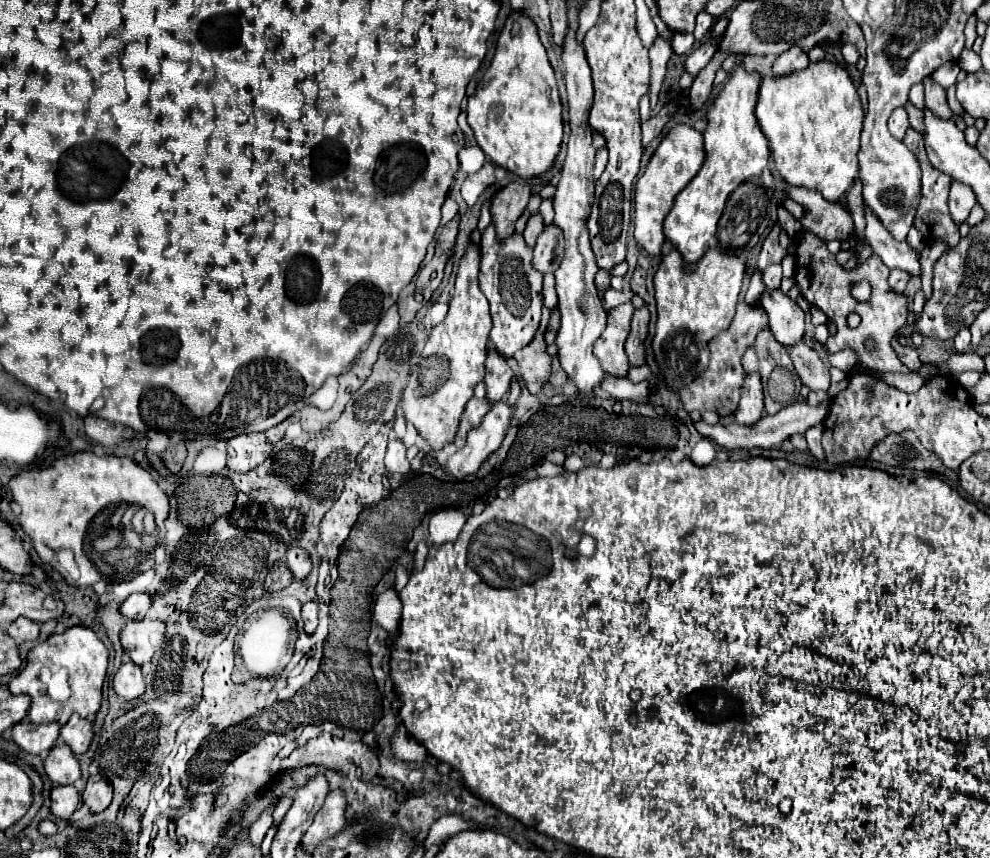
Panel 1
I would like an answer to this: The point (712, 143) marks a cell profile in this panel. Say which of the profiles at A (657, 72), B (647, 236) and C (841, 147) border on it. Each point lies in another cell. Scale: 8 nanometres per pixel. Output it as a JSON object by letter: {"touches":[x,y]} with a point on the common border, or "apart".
{"A":"apart","B":{"touches":[684,187]},"C":{"touches":[759,124]}}

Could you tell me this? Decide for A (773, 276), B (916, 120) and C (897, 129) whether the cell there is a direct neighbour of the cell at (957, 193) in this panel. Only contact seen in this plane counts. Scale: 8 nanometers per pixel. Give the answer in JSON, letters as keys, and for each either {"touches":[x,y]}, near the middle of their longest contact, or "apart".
{"A":"apart","B":"apart","C":"apart"}

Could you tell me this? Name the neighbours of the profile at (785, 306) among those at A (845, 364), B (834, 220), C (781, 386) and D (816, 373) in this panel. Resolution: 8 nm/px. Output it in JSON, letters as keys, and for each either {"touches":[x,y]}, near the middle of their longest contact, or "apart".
{"A":"apart","B":"apart","C":{"touches":[776,339]},"D":{"touches":[794,344]}}

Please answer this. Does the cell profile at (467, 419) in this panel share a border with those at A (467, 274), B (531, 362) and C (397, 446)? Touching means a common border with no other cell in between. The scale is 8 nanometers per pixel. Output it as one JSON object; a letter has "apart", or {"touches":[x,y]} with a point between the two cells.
{"A":{"touches":[460,418]},"B":"apart","C":"apart"}

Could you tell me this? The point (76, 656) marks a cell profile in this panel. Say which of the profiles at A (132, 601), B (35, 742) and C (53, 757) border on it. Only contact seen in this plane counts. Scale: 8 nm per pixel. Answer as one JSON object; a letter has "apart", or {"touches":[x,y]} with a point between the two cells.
{"A":"apart","B":{"touches":[47,723]},"C":{"touches":[69,747]}}

